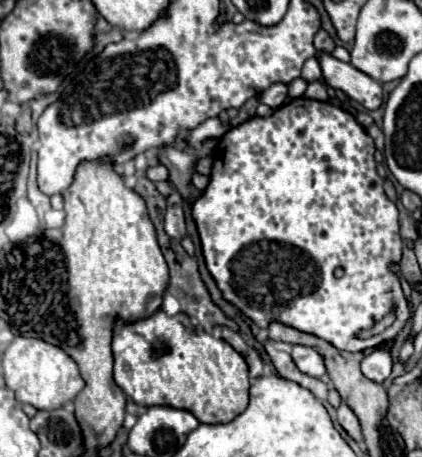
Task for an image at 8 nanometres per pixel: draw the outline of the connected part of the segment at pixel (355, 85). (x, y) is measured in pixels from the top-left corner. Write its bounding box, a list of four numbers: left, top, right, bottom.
[317,52,383,110]

